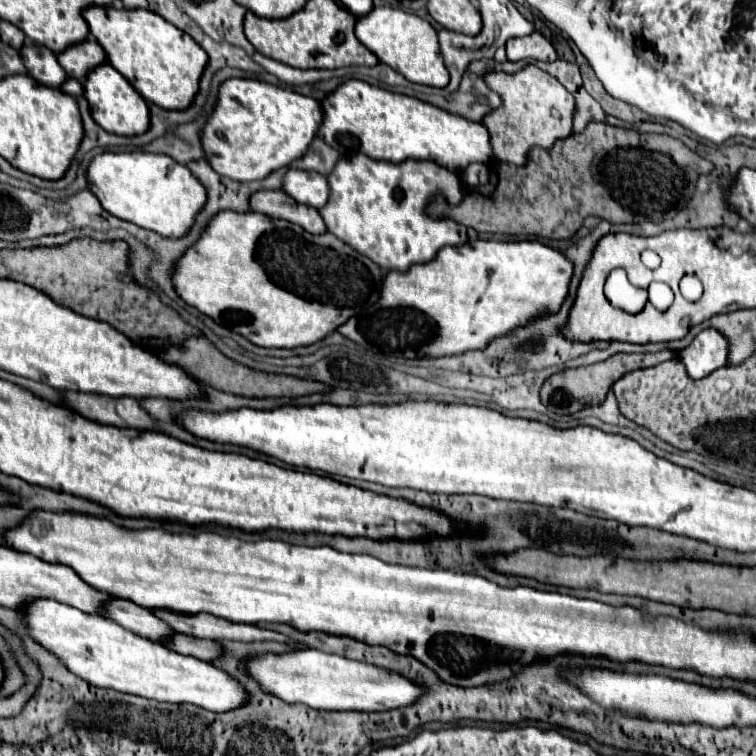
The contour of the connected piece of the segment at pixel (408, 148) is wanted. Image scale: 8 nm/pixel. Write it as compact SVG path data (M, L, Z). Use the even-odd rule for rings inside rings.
M346 81L322 99L324 119L318 137L342 155L368 155L382 161L426 159L450 171L462 171L470 163L486 163L492 157L490 137L482 123L468 121L420 99L372 87L364 81Z

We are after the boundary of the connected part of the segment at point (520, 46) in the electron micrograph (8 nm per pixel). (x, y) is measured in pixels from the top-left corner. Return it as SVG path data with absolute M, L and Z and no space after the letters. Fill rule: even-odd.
M538 31L526 35L526 37L514 37L506 43L508 61L520 61L520 59L536 59L536 61L554 61L556 49L552 43Z

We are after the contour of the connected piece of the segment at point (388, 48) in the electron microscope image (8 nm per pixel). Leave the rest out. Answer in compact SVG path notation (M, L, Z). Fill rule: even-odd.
M374 7L368 15L358 17L354 31L362 45L366 45L382 63L404 75L408 81L430 87L448 85L448 71L440 55L436 29L416 13L394 7Z

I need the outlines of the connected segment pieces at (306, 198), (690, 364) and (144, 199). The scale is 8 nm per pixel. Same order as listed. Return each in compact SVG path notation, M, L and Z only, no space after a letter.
M288 169L282 181L282 189L302 205L310 205L320 209L328 199L326 177L314 171Z
M704 329L694 337L694 341L686 349L680 351L680 359L690 379L702 379L712 371L724 367L726 355L728 343L714 329Z
M132 151L132 153L100 153L86 171L88 189L96 199L122 221L154 231L162 237L182 237L194 223L194 215L206 203L206 189L168 155Z

